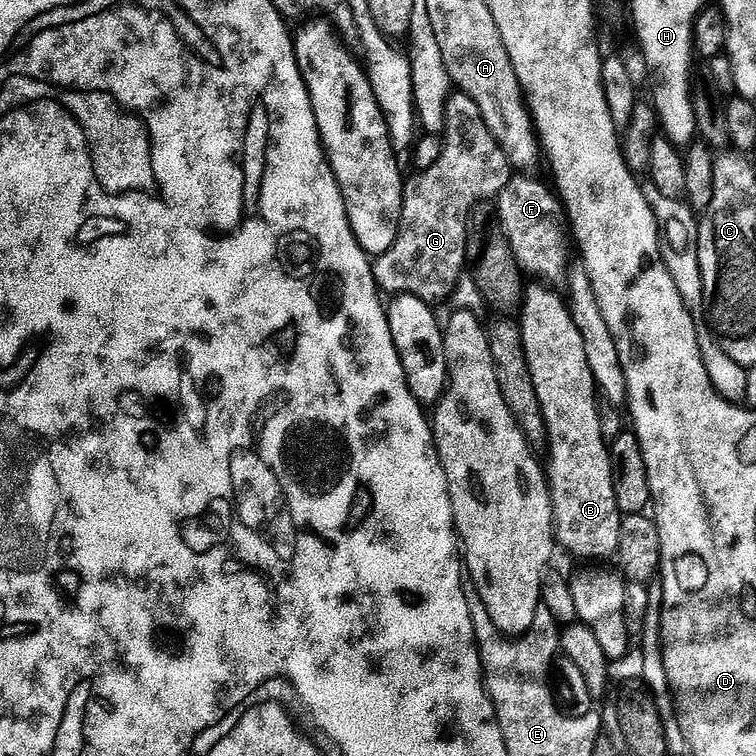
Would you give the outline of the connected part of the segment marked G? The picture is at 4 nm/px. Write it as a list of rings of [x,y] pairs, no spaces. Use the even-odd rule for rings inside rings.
[[[456,90],[448,98],[443,152],[429,169],[414,175],[404,181],[400,228],[394,244],[386,254],[375,257],[372,273],[377,289],[384,294],[389,292],[389,297],[413,296],[439,306],[455,290],[464,272],[472,211],[483,200],[495,201],[512,179],[514,169],[481,120],[478,106],[464,92]]]

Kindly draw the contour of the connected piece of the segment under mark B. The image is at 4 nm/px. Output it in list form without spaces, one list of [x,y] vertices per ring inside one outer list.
[[[536,282],[527,285],[524,302],[518,313],[518,327],[530,378],[533,379],[548,431],[546,479],[552,493],[552,518],[556,525],[556,539],[563,551],[565,548],[581,556],[584,562],[600,562],[603,556],[616,556],[622,519],[614,498],[612,457],[606,436],[604,440],[604,428],[600,425],[600,408],[596,405],[598,389],[590,370],[590,362],[586,362],[586,346],[582,346],[582,334],[578,334],[578,326],[574,326],[569,305],[565,301],[563,304],[551,291],[555,292],[551,287]]]

